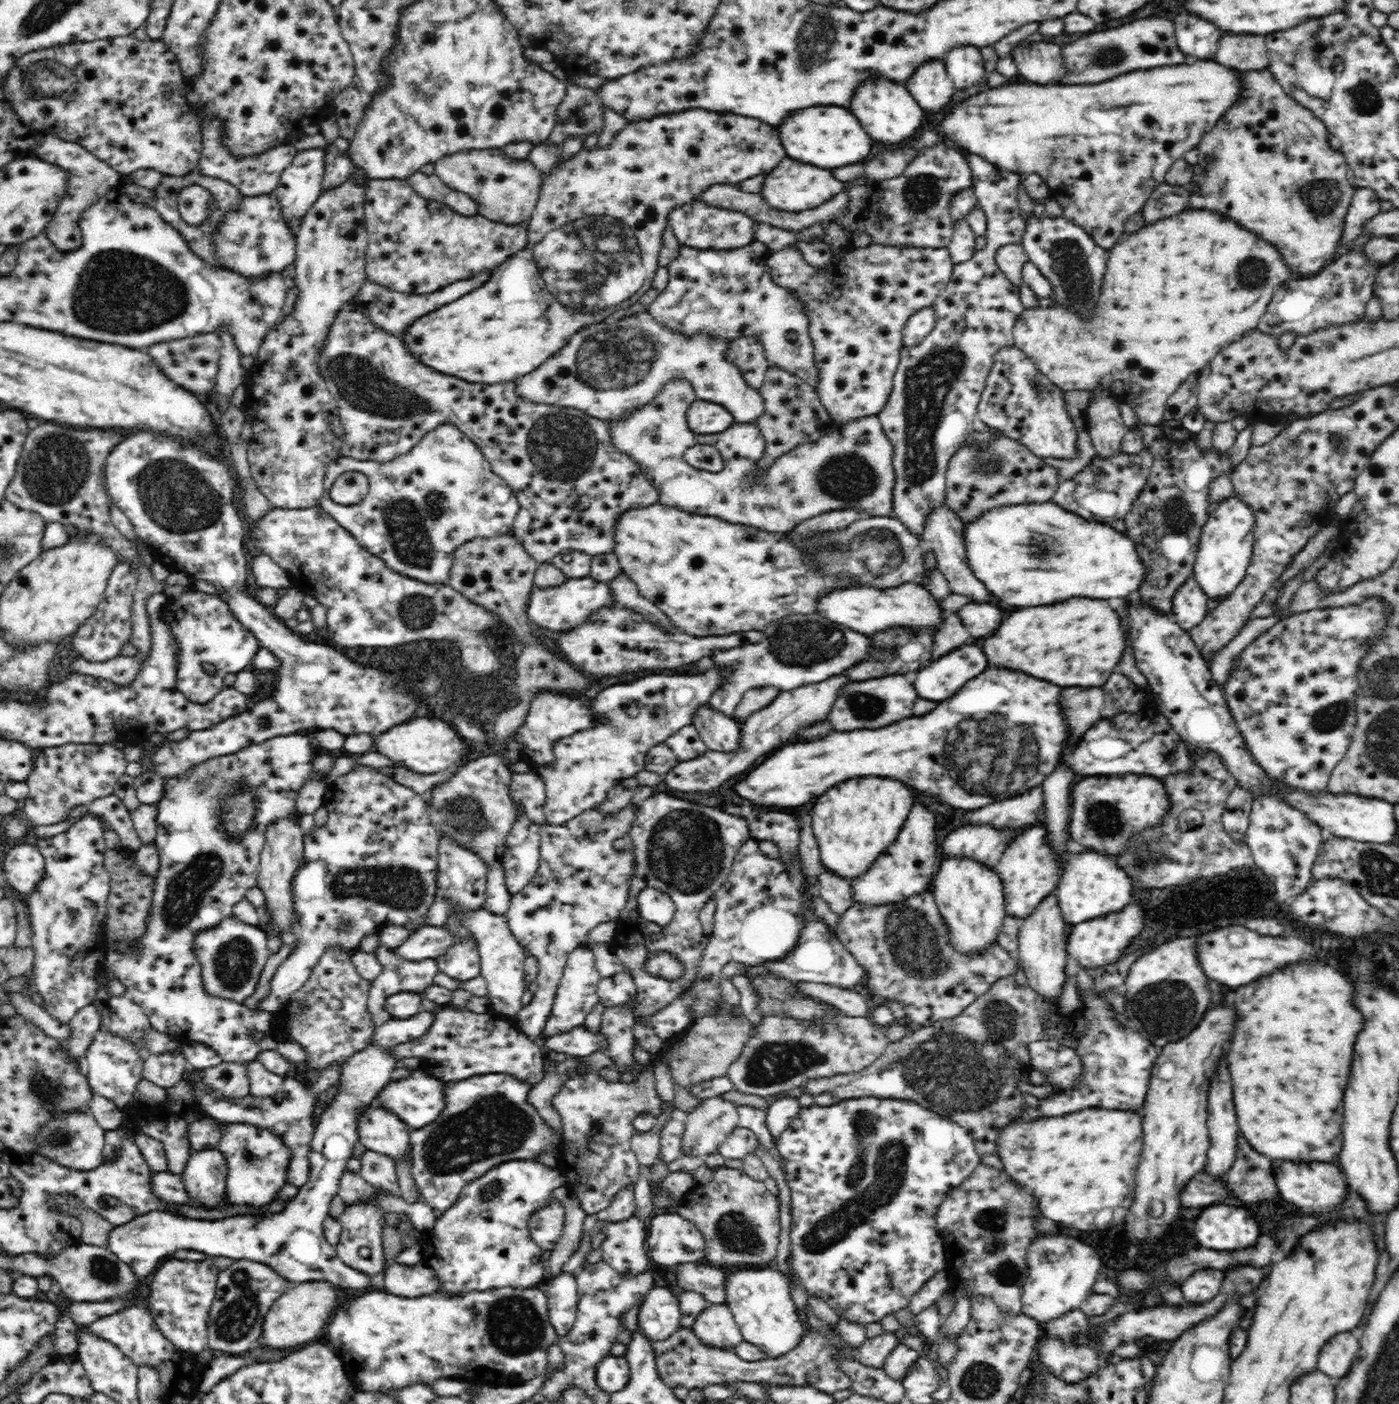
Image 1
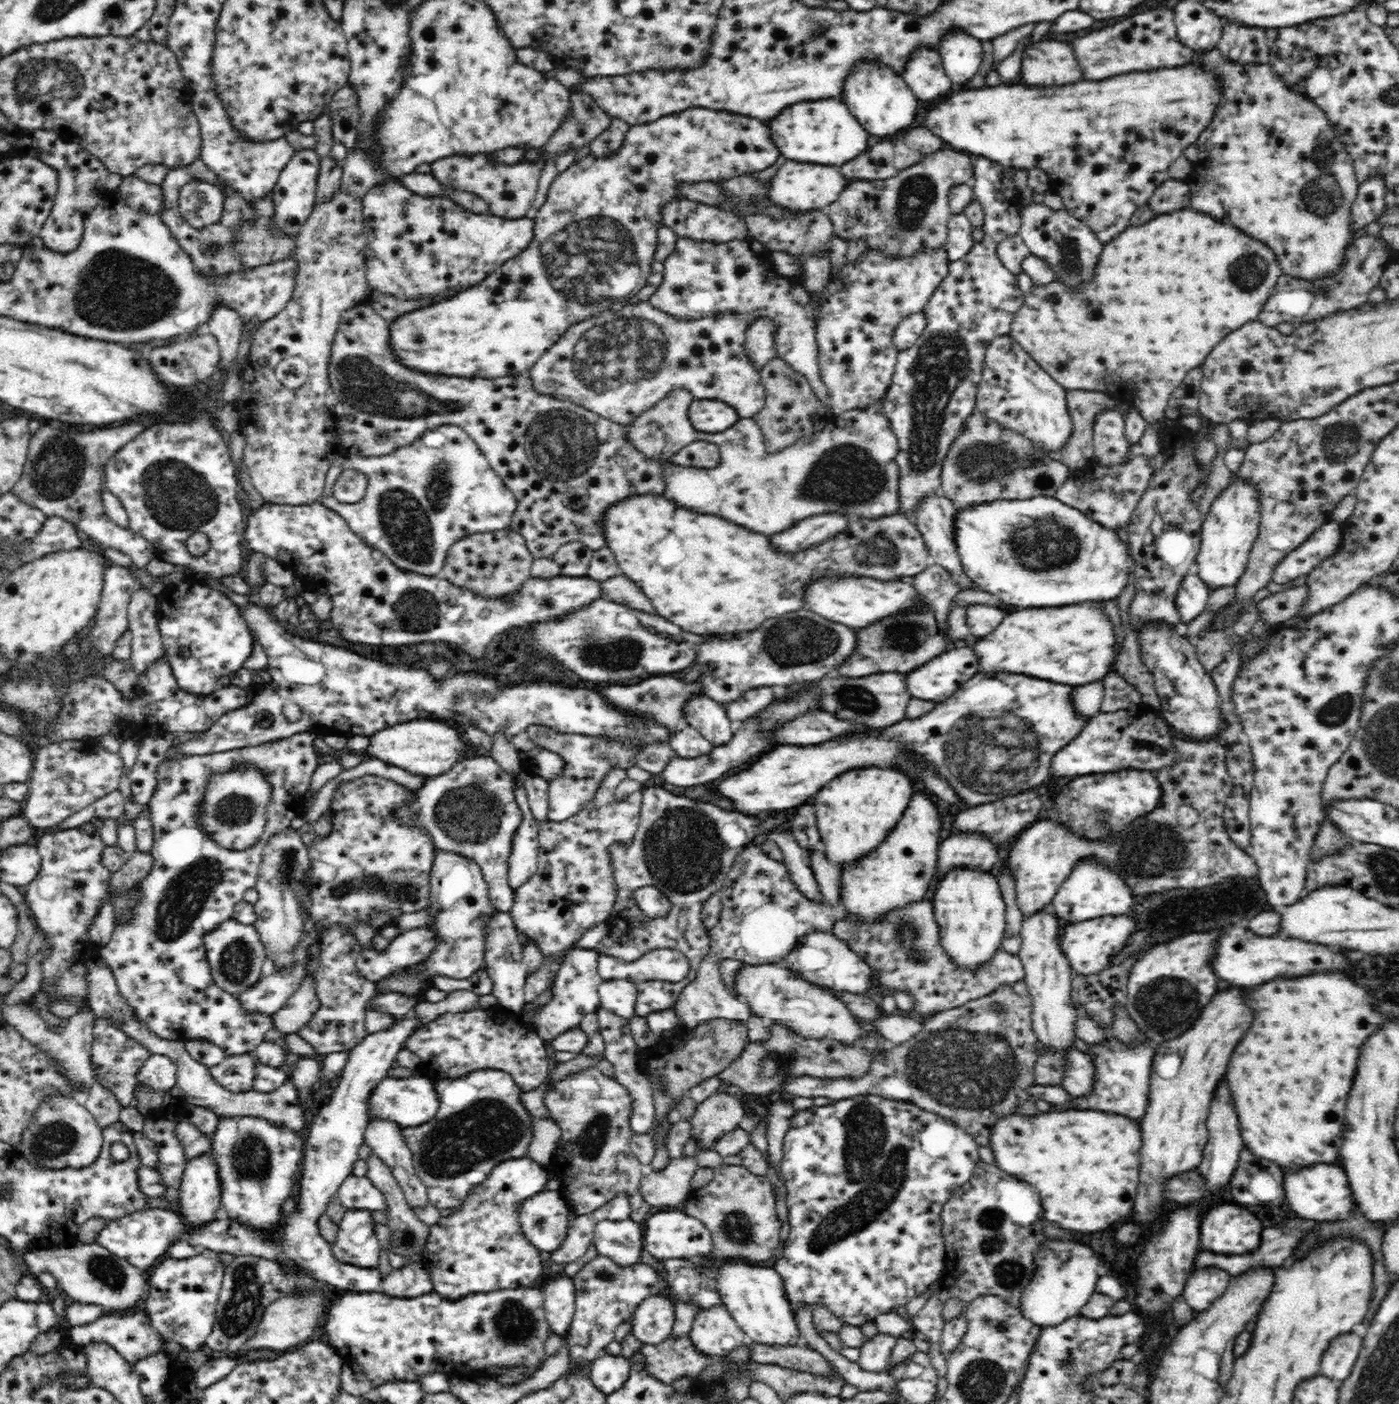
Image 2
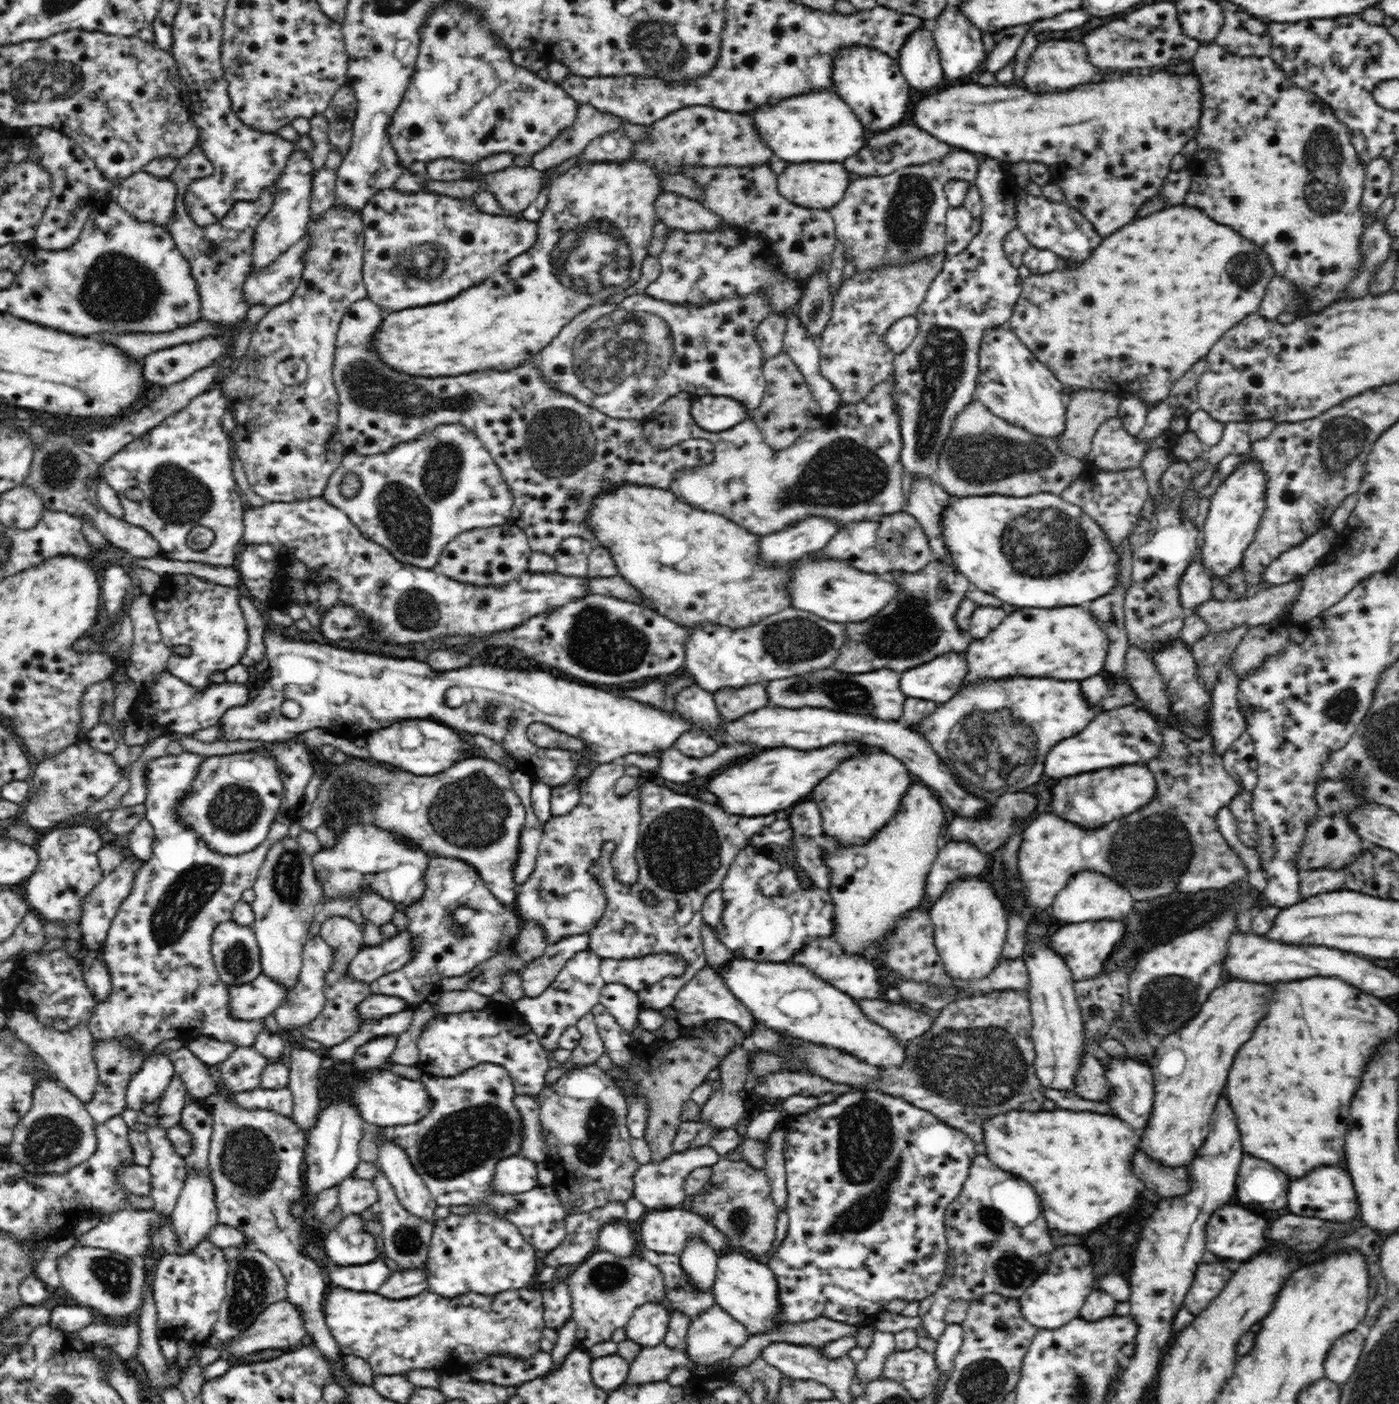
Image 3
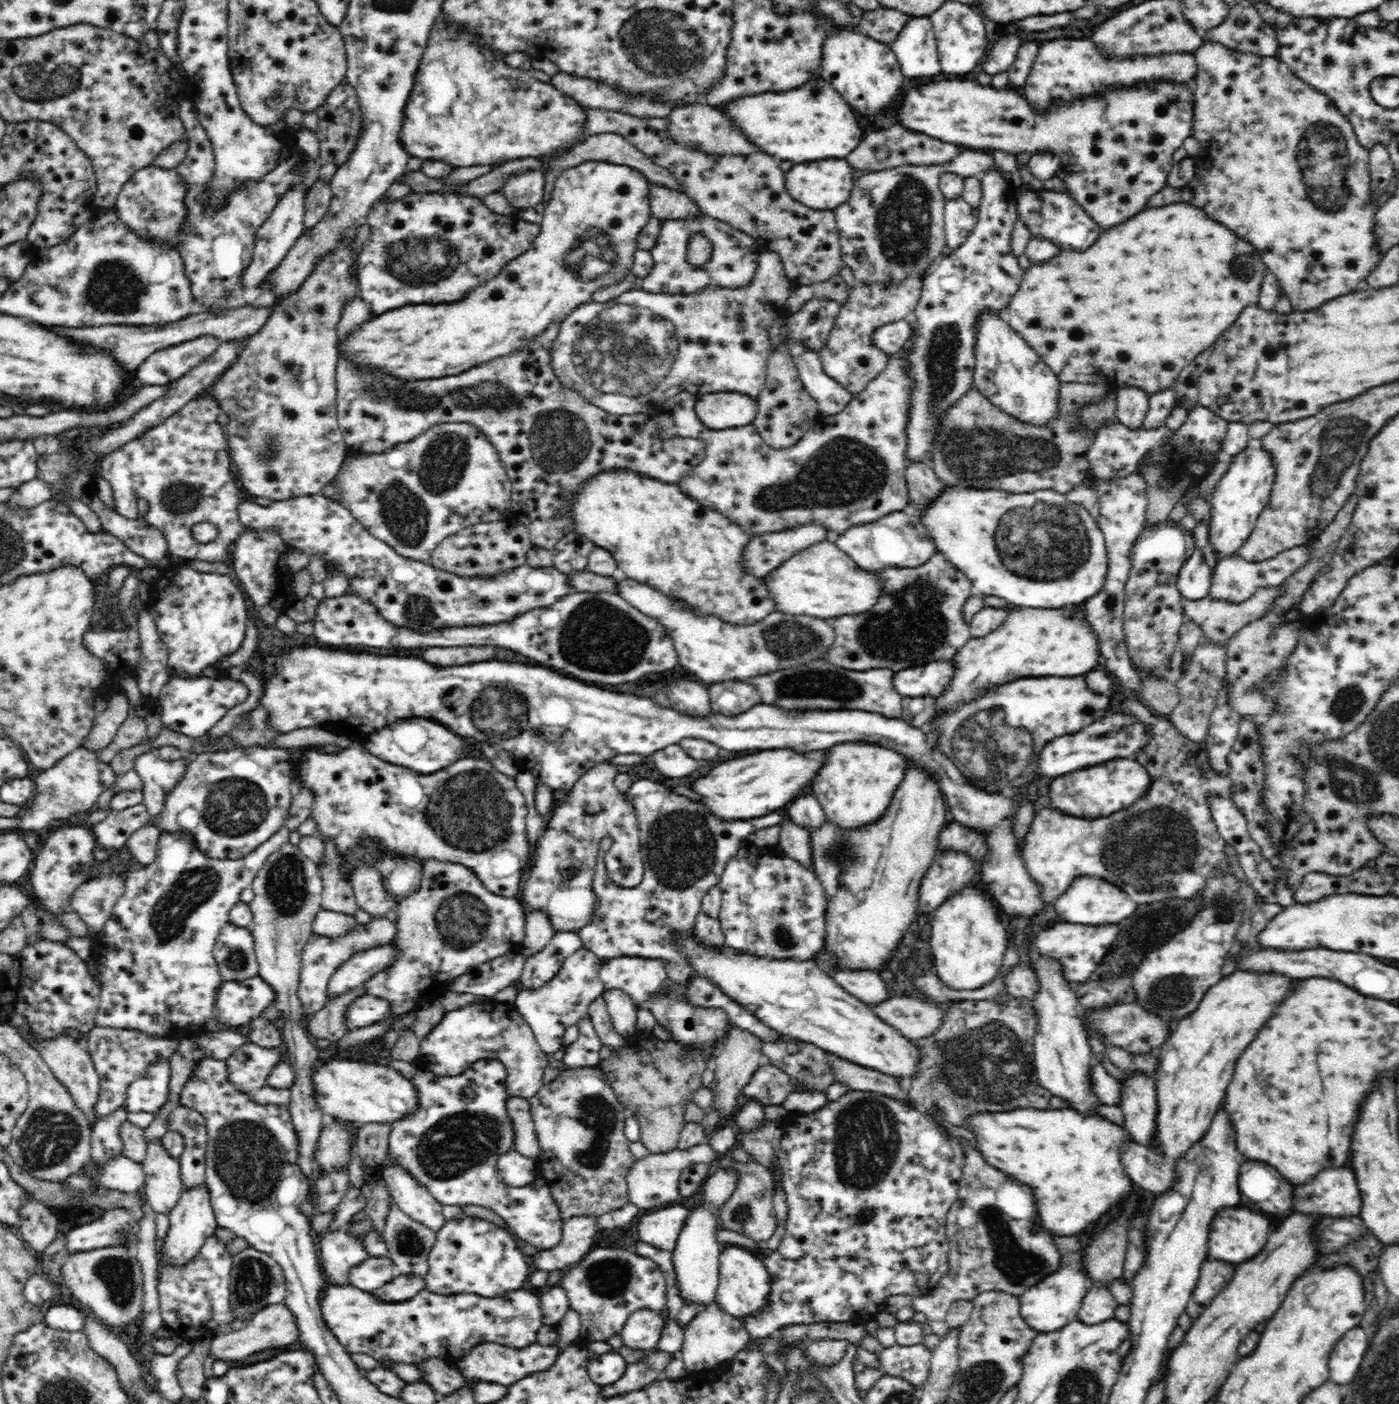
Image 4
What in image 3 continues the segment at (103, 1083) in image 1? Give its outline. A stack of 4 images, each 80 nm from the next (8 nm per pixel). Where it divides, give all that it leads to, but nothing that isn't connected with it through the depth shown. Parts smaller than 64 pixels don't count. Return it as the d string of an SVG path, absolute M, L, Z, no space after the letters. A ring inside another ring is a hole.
M299 735L290 738L290 740L278 741L273 746L262 746L262 754L266 754L266 750L274 750L274 754L278 754L278 766L282 766L282 778L286 778L286 798L282 798L282 806L286 806L286 814L282 814L282 818L278 818L278 822L274 822L274 830L270 830L270 834L265 839L266 842L262 842L257 848L254 848L248 854L244 856L238 856L238 858L226 858L224 854L210 854L210 847L202 846L202 838L199 837L194 830L186 824L180 821L180 818L176 817L176 808L180 806L180 800L188 794L191 790L191 784L194 783L195 776L199 774L200 764L208 757L203 754L196 754L195 752L184 750L178 755L166 755L157 759L151 759L147 763L147 798L145 802L145 818L151 822L155 833L155 840L152 850L152 856L144 862L140 867L140 870L135 874L133 886L131 887L131 893L127 895L122 902L119 910L117 911L114 920L110 925L109 933L103 941L99 952L103 961L108 967L111 978L111 994L107 996L107 999L103 1003L96 1005L93 1015L88 1022L90 1032L93 1034L93 1042L95 1044L103 1043L104 1041L118 1041L118 1043L125 1046L131 1054L139 1054L139 1058L147 1058L152 1055L152 1051L161 1042L168 1039L181 1039L184 1038L184 1034L197 1034L197 1036L210 1037L214 1040L218 1040L224 1043L232 1043L237 1048L250 1048L254 1046L259 1034L266 1028L264 1020L258 1018L253 1021L240 1021L239 1018L231 1016L231 1008L228 1001L228 987L226 983L222 982L222 979L218 976L217 967L214 966L212 953L210 953L210 946L212 945L212 938L214 929L227 921L232 921L232 914L234 912L234 906L238 902L243 900L243 892L250 888L253 888L256 877L262 868L262 864L265 861L265 856L269 853L269 850L277 844L279 841L284 840L289 836L290 824L292 824L296 814L299 811L301 802L304 800L305 788L309 784L314 774L314 755L315 750L310 748Z

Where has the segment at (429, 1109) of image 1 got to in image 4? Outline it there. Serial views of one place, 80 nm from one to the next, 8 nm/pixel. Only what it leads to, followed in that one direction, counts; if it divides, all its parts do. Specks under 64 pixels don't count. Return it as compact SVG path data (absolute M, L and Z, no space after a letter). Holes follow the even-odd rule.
M330 1060L320 1066L313 1074L314 1101L326 1116L334 1116L342 1120L350 1120L355 1124L388 1123L398 1119L410 1117L414 1110L418 1110L417 1088L396 1070L387 1066L385 1061L380 1064L364 1064L356 1060Z

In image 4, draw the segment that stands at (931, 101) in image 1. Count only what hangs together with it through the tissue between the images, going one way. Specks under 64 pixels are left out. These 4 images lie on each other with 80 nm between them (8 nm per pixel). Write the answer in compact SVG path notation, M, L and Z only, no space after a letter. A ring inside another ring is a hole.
M912 16L891 44L908 81L925 81L941 72L937 40L929 17Z

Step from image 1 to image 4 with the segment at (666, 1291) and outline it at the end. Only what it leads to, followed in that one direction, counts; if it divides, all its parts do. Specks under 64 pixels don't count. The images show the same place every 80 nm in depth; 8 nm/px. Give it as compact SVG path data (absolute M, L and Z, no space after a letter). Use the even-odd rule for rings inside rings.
M641 1309L633 1313L620 1335L623 1344L636 1350L653 1350L664 1332L667 1317L665 1312Z

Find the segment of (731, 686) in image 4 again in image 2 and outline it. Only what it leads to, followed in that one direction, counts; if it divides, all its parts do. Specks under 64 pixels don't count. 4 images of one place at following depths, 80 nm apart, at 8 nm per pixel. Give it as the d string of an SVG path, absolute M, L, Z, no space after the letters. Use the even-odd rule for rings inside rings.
M756 687L747 690L738 700L728 703L725 711L730 720L745 721L770 706L775 698L773 687Z

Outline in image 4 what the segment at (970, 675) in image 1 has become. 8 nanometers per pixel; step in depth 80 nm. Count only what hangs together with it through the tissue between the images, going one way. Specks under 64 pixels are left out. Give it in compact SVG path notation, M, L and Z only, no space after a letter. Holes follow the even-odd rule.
M953 658L930 661L924 666L904 668L900 672L896 672L894 688L903 697L931 696L938 698L938 694L942 694L942 690L946 690L949 686L953 674Z

